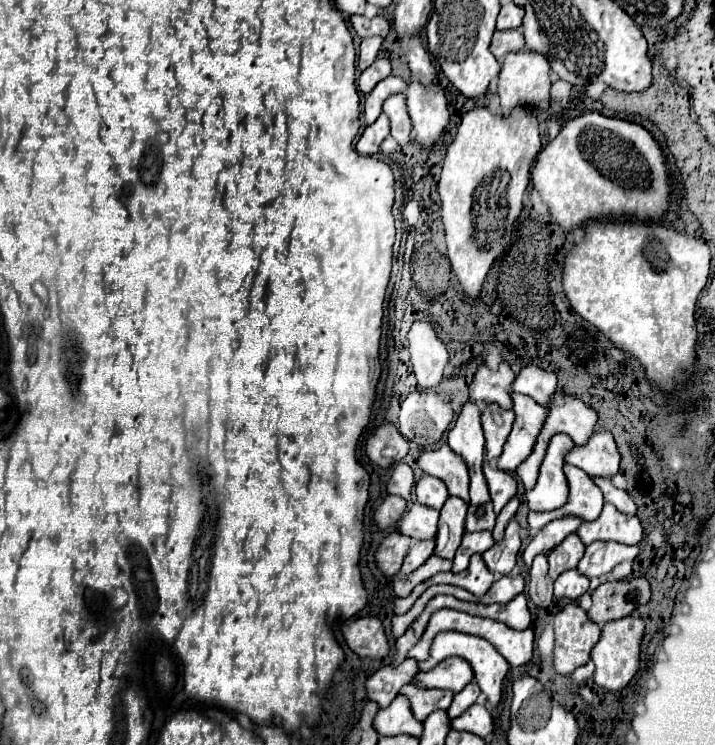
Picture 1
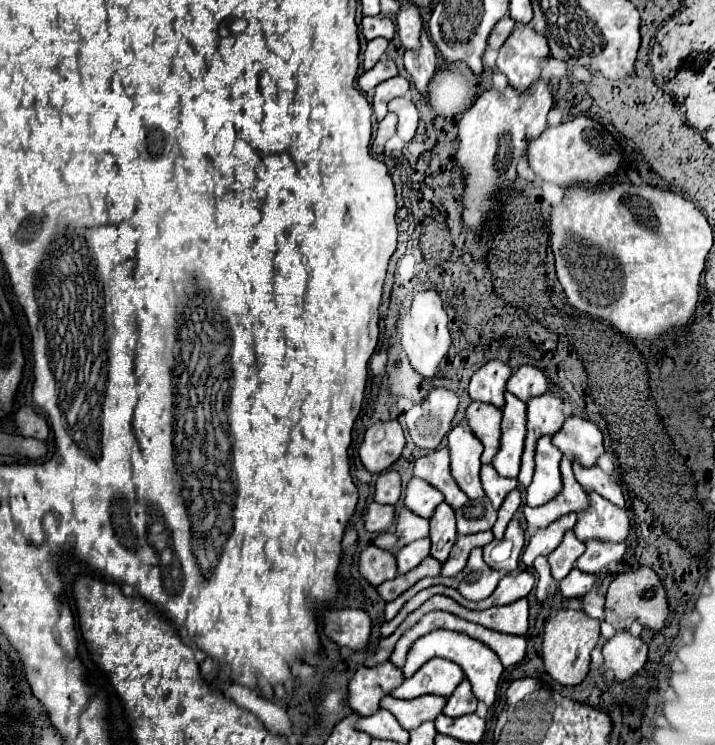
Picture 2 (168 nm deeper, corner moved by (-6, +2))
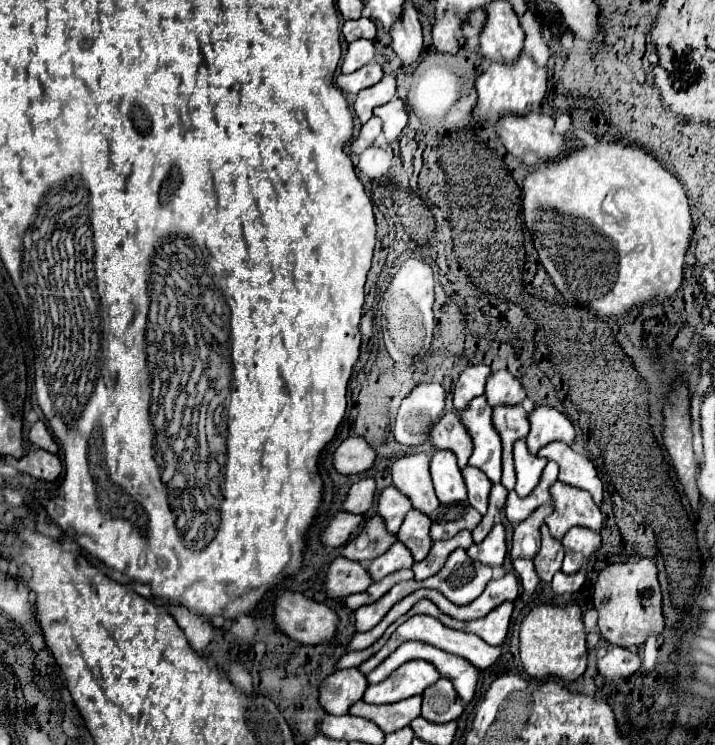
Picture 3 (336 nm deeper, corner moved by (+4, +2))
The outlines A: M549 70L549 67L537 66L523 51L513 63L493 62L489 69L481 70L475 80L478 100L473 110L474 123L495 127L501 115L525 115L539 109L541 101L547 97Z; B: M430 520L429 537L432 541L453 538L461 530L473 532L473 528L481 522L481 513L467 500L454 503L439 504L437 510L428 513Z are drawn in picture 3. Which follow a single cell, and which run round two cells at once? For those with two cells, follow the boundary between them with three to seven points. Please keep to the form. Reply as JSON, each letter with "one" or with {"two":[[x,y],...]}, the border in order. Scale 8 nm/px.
{"A":"one","B":"one"}

